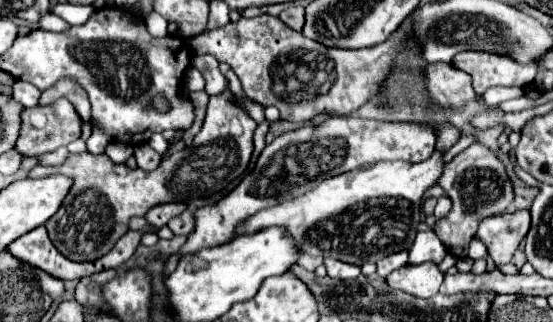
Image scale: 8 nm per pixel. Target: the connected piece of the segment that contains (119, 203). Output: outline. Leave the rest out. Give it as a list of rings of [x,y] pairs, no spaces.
[[[226,88],[222,94],[210,96],[206,118],[194,144],[174,152],[152,172],[132,170],[126,164],[114,164],[106,154],[92,156],[88,152],[68,154],[60,166],[34,166],[28,178],[62,174],[72,180],[70,194],[66,194],[60,210],[46,222],[52,244],[74,262],[94,262],[108,254],[128,232],[130,218],[146,216],[150,208],[162,202],[194,202],[222,192],[246,170],[254,150],[252,134],[256,126],[250,114],[236,104],[230,88]]]

